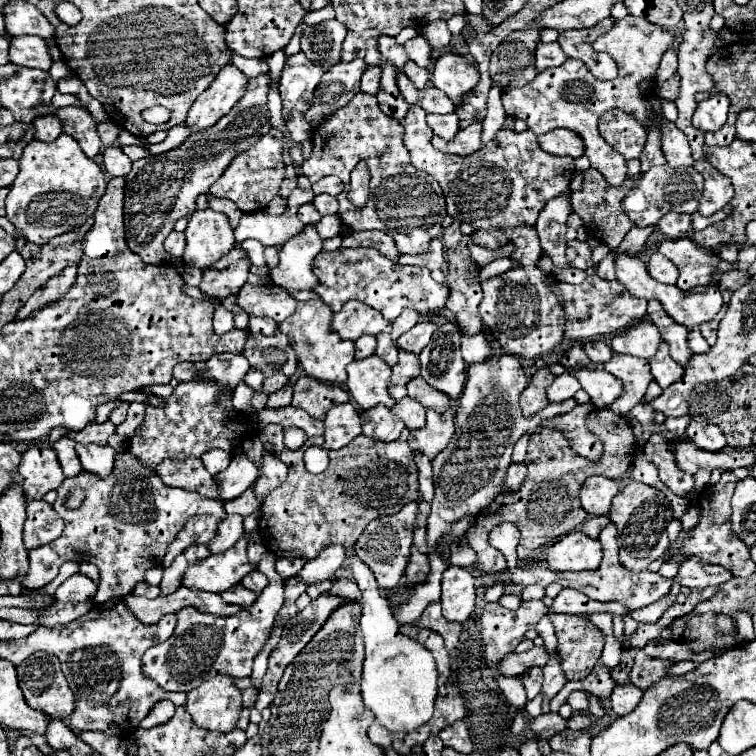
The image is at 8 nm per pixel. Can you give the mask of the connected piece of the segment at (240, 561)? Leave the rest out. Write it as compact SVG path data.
M243 536L227 552L211 554L209 560L191 564L185 570L185 580L181 584L207 592L223 592L239 584L245 574L256 568L247 560L247 544L249 538Z

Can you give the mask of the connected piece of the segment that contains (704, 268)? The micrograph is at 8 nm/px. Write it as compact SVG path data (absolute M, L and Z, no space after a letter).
M665 240L659 246L659 252L667 256L679 268L677 286L683 290L691 290L697 286L719 286L719 278L725 272L737 268L737 264L725 262L717 256L717 252L701 250L693 240Z

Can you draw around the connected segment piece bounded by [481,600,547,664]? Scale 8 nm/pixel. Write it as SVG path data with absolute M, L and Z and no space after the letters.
M541 600L521 602L517 610L487 604L481 614L481 636L485 644L485 658L501 664L501 660L515 652L515 646L523 640L523 634L547 614L547 606Z

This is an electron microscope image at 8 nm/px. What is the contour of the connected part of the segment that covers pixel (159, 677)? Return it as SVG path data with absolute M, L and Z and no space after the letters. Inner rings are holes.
M265 556L257 570L267 576L269 584L249 608L225 618L203 614L197 608L179 610L173 636L145 652L143 672L153 678L163 690L171 692L189 692L217 674L229 674L235 678L249 676L253 668L253 658L269 640L271 626L283 604L283 578L279 578L279 574L275 572L275 558Z

